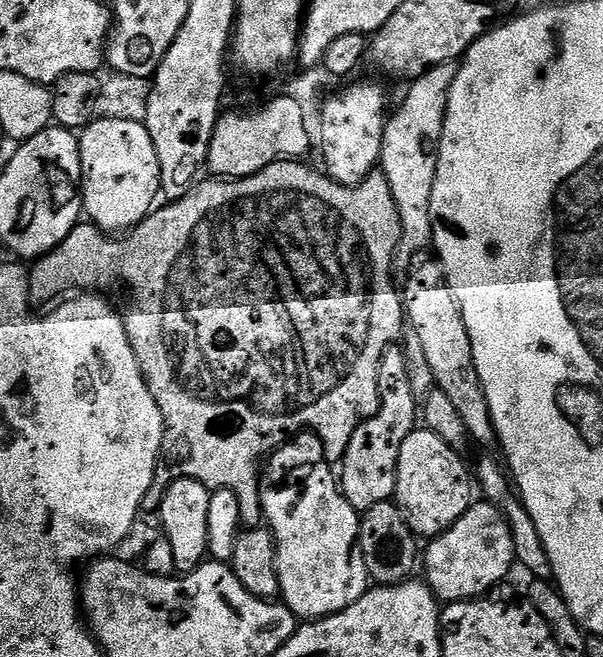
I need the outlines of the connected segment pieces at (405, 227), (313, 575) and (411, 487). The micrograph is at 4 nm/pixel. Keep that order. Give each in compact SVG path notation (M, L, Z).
M451 67L430 68L415 81L404 105L384 126L384 145L380 151L379 167L386 178L394 206L400 215L400 244L394 257L397 265L404 264L415 252L426 249L432 242L430 194L434 175L434 152L444 130L444 113L448 107L448 89L454 72Z
M316 440L310 446L302 442L293 444L285 443L269 455L262 476L260 506L263 519L268 519L267 527L276 539L276 573L282 602L301 621L311 622L333 616L358 602L358 598L368 591L370 581L358 547L361 513L346 502L337 473L328 469L323 444Z
M420 426L409 434L406 442L402 442L402 450L398 454L398 470L396 471L396 494L394 503L401 512L404 513L404 521L407 522L416 533L417 537L435 538L440 536L466 510L472 507L474 497L472 497L472 488L474 492L474 476L464 465L465 457L455 452L446 444L436 433L432 433L428 427Z

